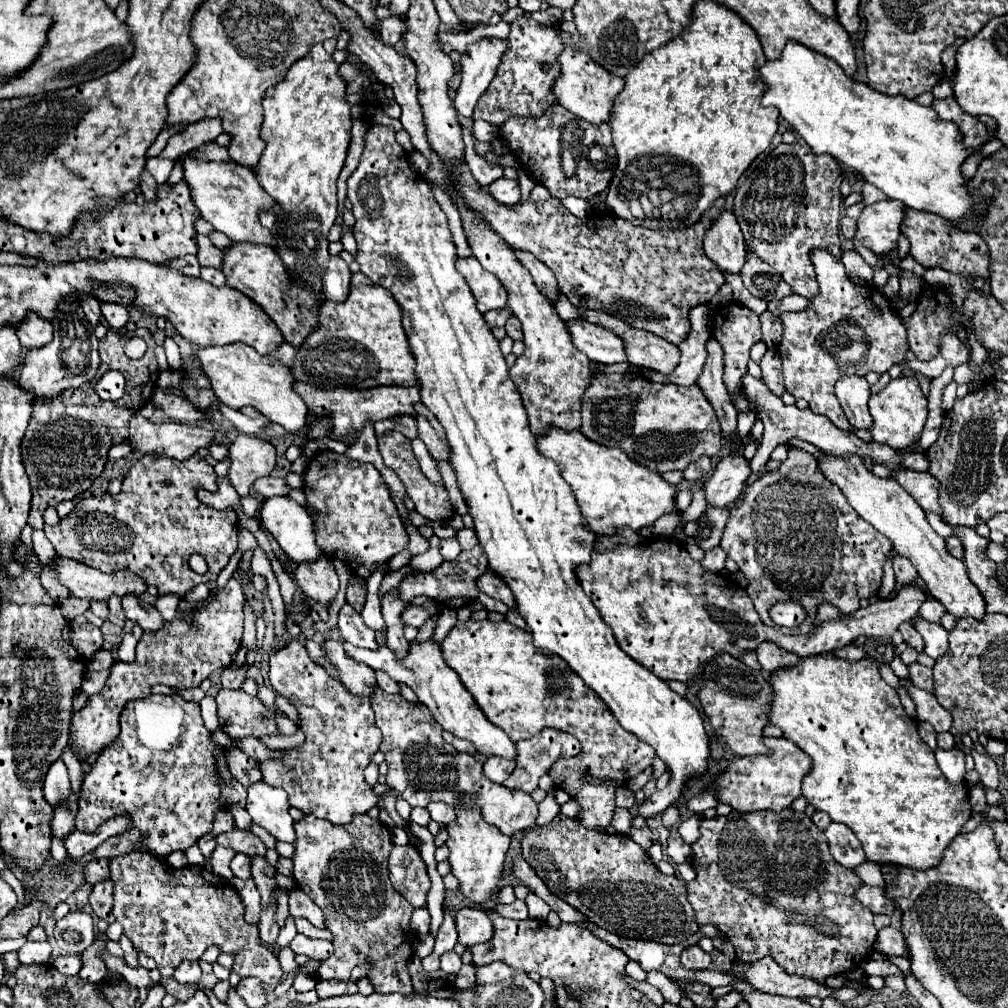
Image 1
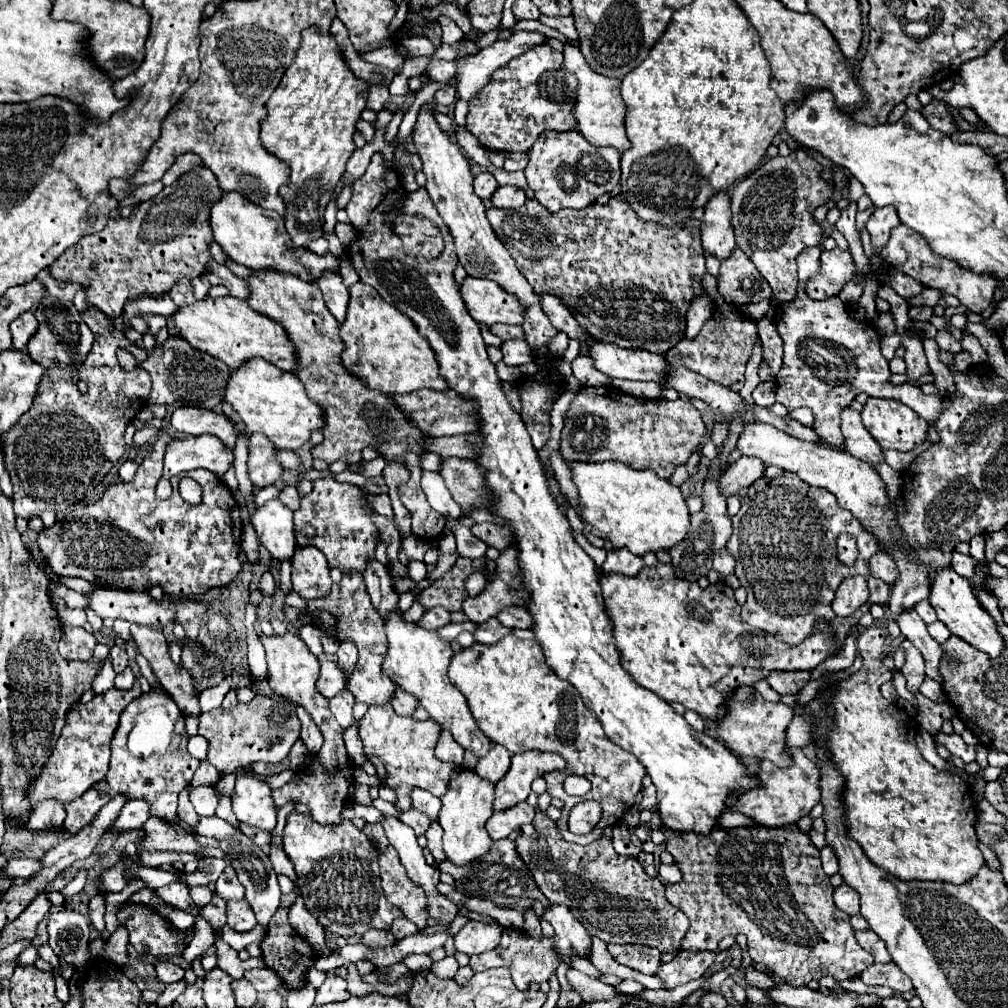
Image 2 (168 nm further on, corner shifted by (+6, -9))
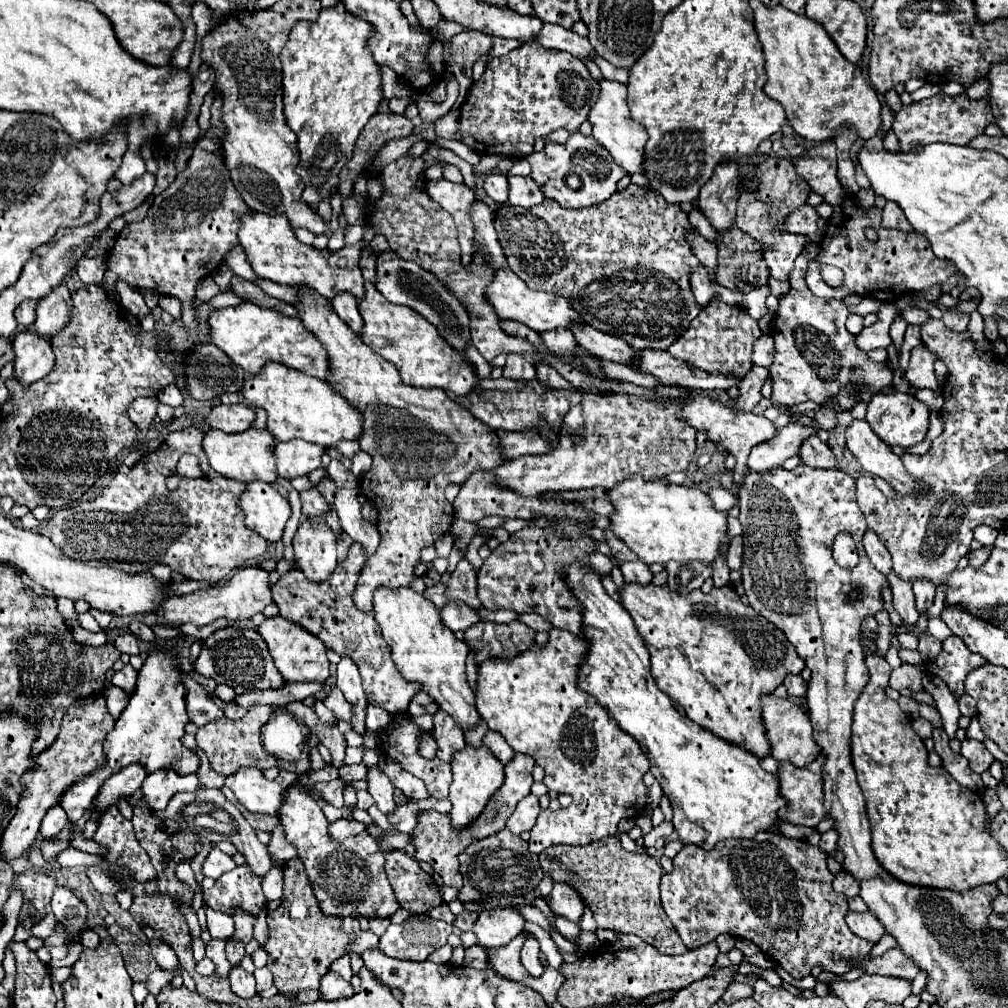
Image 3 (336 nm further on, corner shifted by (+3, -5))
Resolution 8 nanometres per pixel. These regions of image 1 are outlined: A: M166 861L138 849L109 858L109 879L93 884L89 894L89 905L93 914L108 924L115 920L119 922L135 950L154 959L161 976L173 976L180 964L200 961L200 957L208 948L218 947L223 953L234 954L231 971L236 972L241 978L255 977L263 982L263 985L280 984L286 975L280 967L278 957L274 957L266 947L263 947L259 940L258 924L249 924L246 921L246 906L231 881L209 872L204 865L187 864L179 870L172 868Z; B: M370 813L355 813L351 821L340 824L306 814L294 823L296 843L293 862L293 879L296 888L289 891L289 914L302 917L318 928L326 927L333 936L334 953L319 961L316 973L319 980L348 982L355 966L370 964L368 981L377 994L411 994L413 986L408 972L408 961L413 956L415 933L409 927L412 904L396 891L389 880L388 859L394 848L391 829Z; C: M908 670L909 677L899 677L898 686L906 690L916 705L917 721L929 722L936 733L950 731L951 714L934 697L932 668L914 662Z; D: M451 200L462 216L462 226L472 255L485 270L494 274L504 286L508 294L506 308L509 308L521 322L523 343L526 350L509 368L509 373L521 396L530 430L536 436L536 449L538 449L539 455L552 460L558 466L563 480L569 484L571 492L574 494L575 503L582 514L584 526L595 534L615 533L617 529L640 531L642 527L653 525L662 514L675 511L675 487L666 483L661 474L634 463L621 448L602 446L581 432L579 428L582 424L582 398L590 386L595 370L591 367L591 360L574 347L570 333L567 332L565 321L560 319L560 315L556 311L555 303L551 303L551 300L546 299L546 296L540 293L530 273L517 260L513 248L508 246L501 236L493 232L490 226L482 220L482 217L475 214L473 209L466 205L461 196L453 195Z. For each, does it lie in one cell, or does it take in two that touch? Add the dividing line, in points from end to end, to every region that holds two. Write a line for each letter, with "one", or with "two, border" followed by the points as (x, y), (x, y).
A: two, border (108, 879), (113, 883), (112, 912), (116, 919)
B: two, border (296, 887), (322, 912), (325, 926)
C: two, border (908, 679), (920, 687), (932, 692)
D: two, border (578, 429), (566, 430), (552, 425), (536, 436)

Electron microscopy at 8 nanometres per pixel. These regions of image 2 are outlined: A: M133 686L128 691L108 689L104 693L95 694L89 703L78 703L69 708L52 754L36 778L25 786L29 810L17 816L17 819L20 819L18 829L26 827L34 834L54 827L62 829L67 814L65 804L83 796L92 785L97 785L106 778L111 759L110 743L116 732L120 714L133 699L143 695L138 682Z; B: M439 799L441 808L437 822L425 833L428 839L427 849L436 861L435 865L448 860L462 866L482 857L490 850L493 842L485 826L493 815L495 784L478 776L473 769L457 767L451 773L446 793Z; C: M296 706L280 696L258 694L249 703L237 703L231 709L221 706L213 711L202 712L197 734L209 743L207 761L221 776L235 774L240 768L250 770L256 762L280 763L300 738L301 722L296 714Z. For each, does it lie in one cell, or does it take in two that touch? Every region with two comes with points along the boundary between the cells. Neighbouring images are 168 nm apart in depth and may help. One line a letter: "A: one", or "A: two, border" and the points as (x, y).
A: two, border (64, 804), (59, 803), (55, 799), (44, 799), (33, 808), (26, 826)
B: two, border (436, 822), (442, 830), (442, 850), (447, 859)
C: one

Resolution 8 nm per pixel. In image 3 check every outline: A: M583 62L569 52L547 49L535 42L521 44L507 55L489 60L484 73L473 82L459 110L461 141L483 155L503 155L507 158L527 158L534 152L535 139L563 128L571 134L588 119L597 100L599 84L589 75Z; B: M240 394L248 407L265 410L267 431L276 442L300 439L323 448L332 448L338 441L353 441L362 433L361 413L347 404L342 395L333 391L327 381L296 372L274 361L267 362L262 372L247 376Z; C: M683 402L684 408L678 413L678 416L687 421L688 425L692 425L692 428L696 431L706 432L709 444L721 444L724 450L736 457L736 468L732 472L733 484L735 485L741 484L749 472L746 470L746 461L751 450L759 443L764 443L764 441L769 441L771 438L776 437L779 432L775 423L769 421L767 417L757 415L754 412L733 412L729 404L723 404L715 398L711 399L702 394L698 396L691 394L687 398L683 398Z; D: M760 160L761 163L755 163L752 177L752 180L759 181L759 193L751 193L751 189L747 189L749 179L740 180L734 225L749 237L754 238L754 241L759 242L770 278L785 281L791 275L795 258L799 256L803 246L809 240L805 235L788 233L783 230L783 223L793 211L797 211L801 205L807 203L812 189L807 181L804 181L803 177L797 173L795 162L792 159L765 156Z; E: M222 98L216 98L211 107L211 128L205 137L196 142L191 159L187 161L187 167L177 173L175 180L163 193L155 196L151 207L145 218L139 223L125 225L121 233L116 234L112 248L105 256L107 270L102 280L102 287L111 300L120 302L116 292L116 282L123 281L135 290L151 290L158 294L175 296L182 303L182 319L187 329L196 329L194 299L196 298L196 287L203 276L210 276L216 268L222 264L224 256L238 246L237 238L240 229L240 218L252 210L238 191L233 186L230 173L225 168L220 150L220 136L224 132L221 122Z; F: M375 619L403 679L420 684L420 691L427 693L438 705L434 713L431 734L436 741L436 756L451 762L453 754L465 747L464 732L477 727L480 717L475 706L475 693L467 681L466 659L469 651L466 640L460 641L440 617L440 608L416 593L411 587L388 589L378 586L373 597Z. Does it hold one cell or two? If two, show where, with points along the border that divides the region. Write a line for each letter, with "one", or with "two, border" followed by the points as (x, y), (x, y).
A: one
B: one
C: one
D: one
E: one
F: two, border (438, 710), (446, 712), (464, 731)

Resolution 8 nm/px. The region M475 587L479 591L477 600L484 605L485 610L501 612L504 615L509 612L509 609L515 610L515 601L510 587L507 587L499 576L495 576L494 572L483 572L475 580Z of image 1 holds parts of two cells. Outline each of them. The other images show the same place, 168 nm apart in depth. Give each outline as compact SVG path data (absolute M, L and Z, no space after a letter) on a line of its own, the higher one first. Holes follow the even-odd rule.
M483 572L483 574L475 580L475 587L478 588L479 593L487 594L495 600L501 600L509 606L509 609L515 610L515 601L513 595L511 595L510 587L507 587L507 585L499 579L499 576L495 576L494 572Z
M479 593L477 596L479 603L482 603L487 611L501 612L501 614L506 614L509 612L509 606L504 604L501 600L495 600L494 598L488 596L487 594Z

